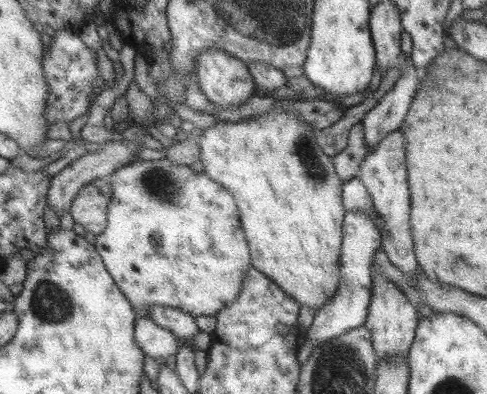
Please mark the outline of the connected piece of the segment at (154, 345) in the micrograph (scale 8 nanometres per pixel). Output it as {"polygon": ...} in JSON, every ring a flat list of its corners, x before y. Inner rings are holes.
{"polygon":[[142,316,135,318,133,336,143,355,156,361,175,355,180,343,170,331,156,325,150,318]]}

